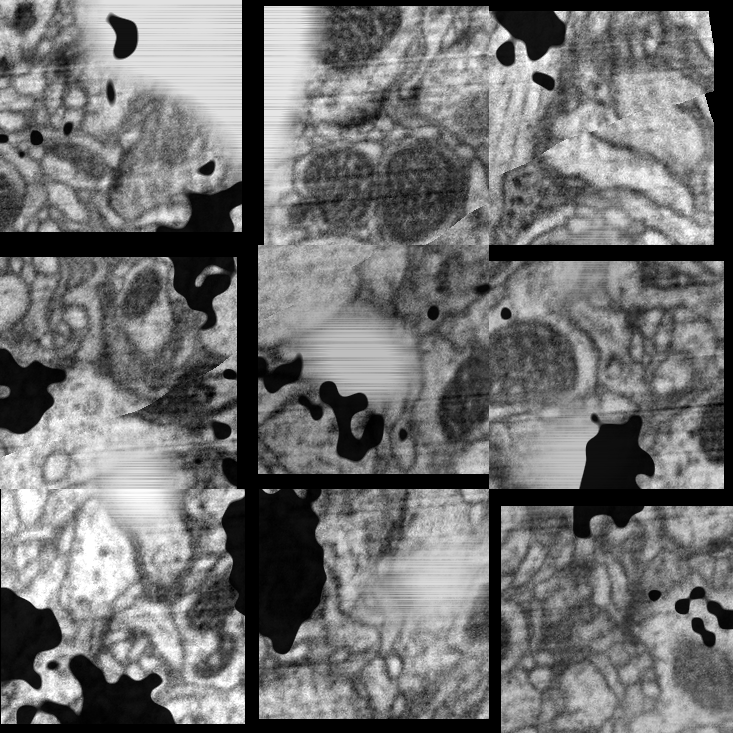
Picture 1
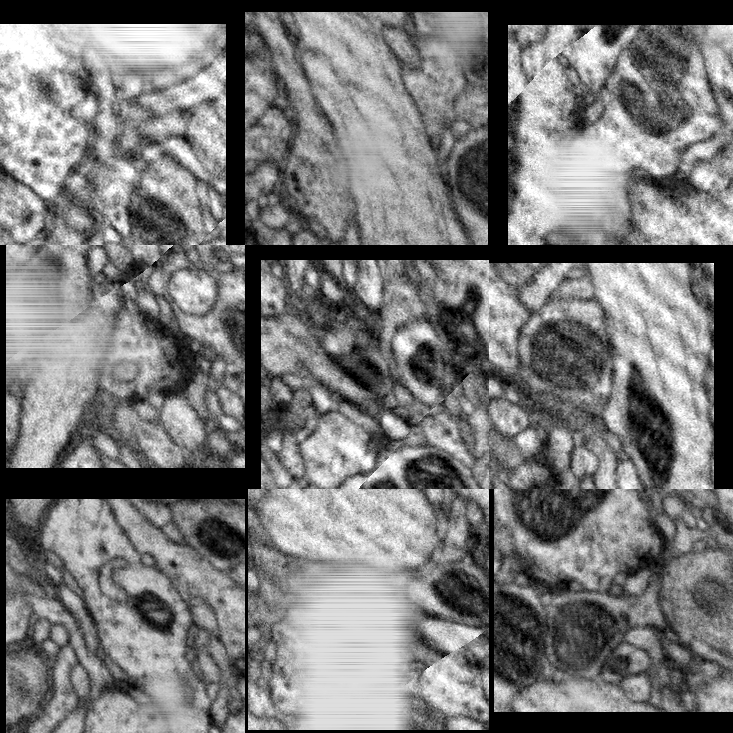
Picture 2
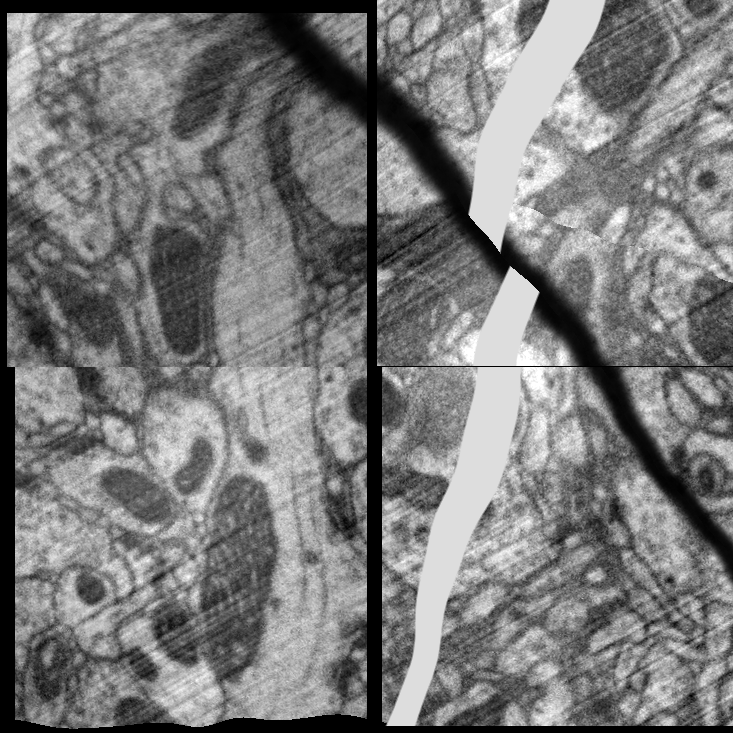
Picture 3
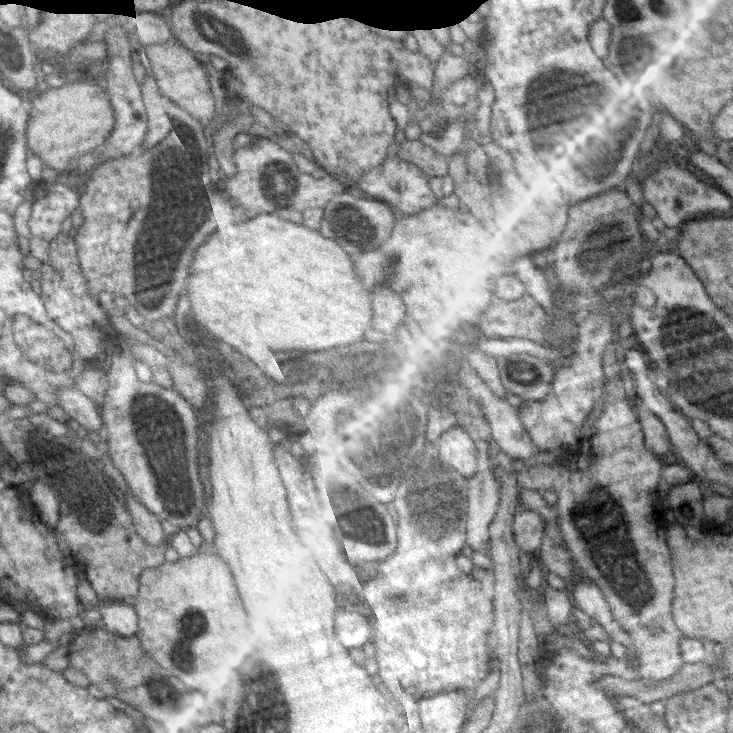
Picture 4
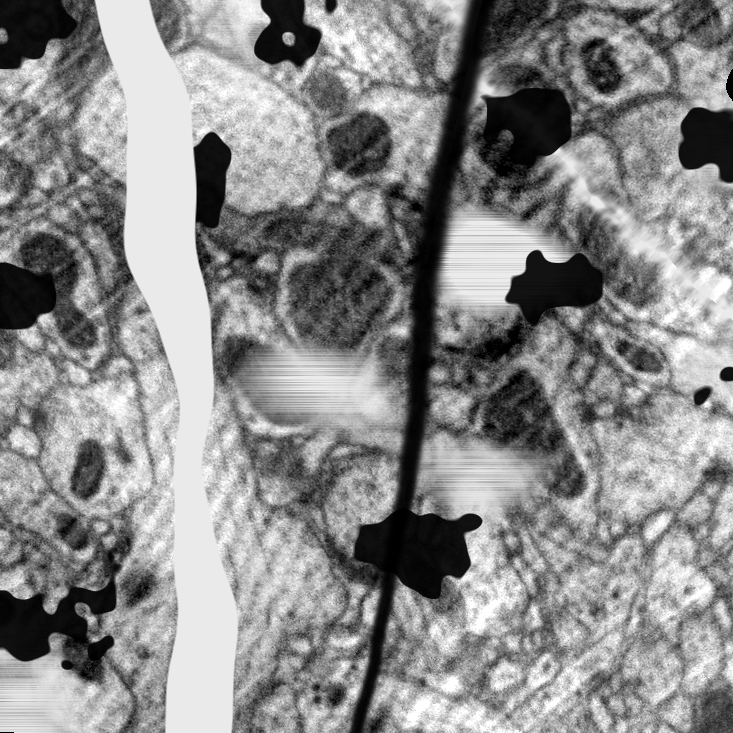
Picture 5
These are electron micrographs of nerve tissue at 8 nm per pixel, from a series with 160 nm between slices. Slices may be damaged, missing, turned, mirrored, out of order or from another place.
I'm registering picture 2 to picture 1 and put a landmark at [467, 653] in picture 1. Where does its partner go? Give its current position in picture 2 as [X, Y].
[485, 397]

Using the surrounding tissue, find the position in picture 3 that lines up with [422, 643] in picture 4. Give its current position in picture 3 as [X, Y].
[420, 531]

